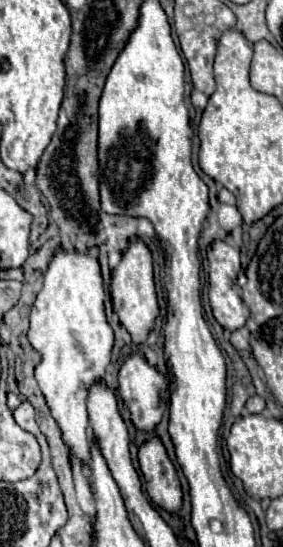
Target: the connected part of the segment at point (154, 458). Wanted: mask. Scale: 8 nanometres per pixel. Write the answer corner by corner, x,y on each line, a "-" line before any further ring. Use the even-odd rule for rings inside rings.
152,437
140,445
138,461
150,499
166,511
178,511
182,505
182,489
160,437

